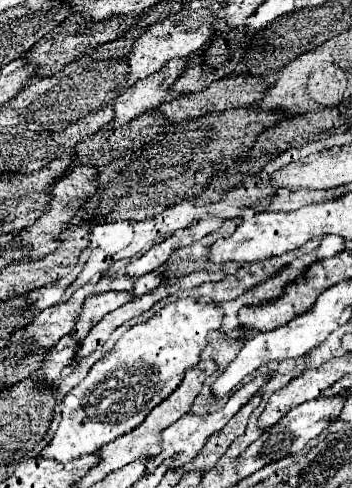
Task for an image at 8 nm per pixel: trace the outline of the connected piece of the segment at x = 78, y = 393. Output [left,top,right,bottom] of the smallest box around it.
[41,299,223,463]

